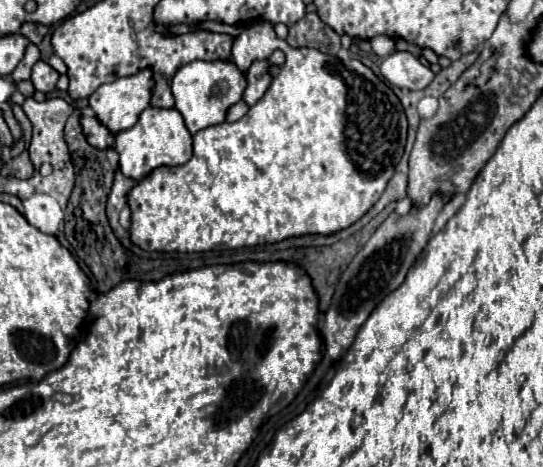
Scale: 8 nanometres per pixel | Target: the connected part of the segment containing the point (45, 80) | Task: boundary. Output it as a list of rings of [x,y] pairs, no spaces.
[[[38,61],[34,67],[32,67],[32,83],[36,87],[36,91],[42,91],[42,93],[48,93],[52,89],[56,89],[56,81],[58,81],[58,71],[52,69],[48,63],[44,61]]]

